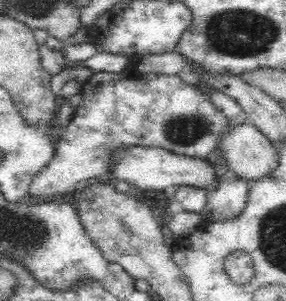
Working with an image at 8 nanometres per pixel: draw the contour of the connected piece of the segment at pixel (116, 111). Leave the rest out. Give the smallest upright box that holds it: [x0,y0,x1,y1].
[28,73,232,203]

